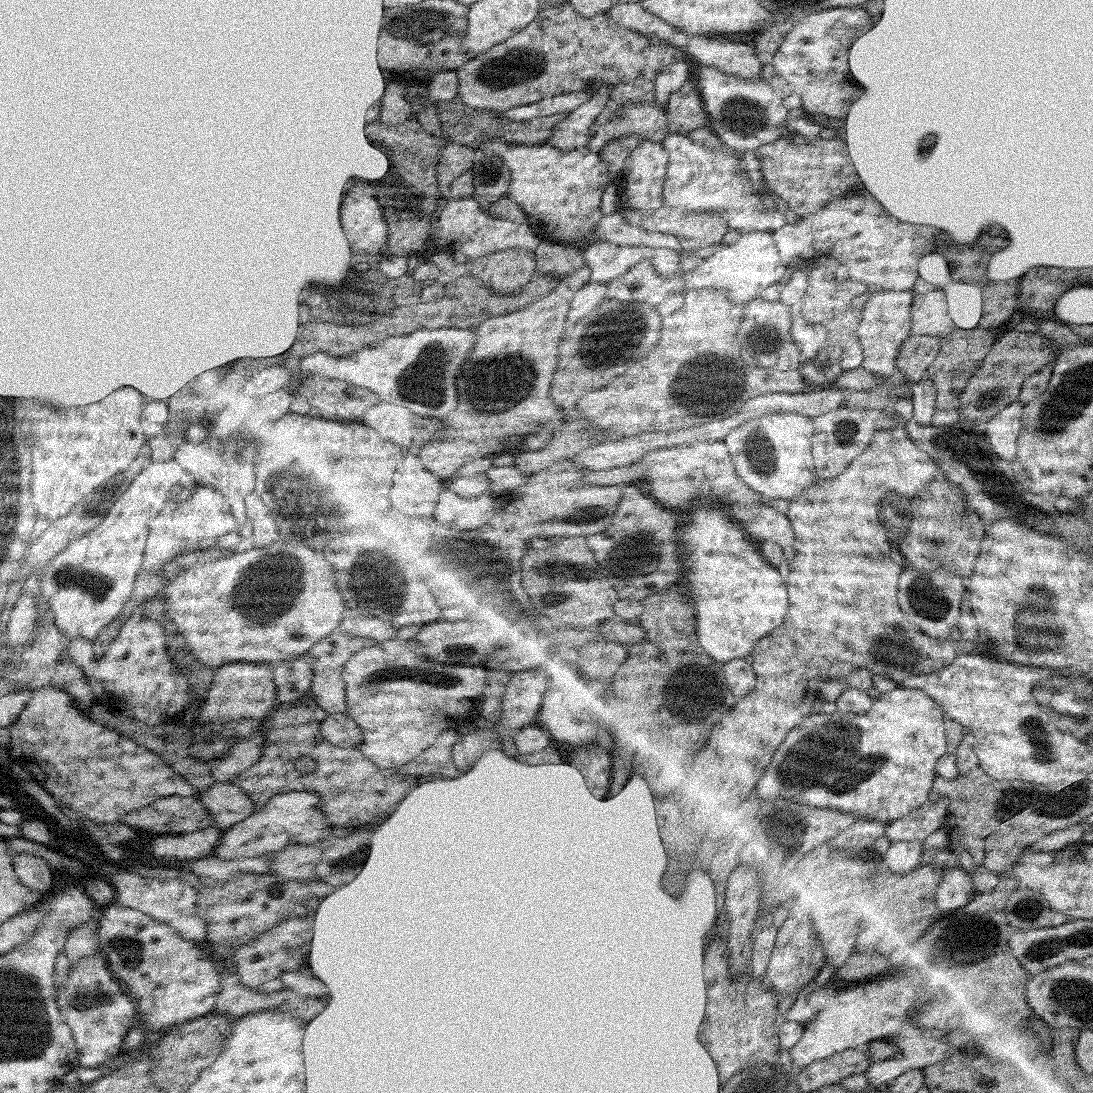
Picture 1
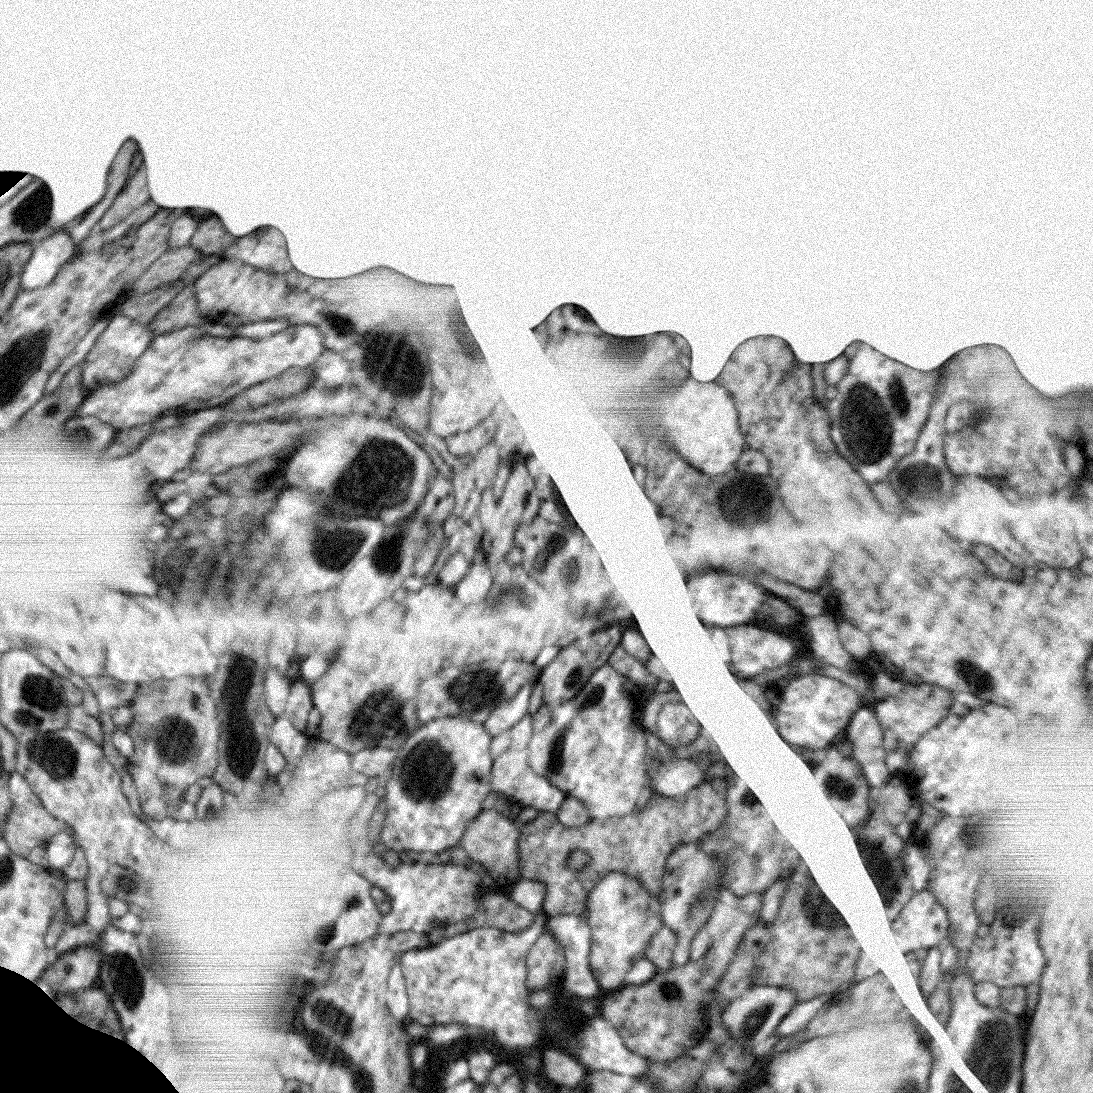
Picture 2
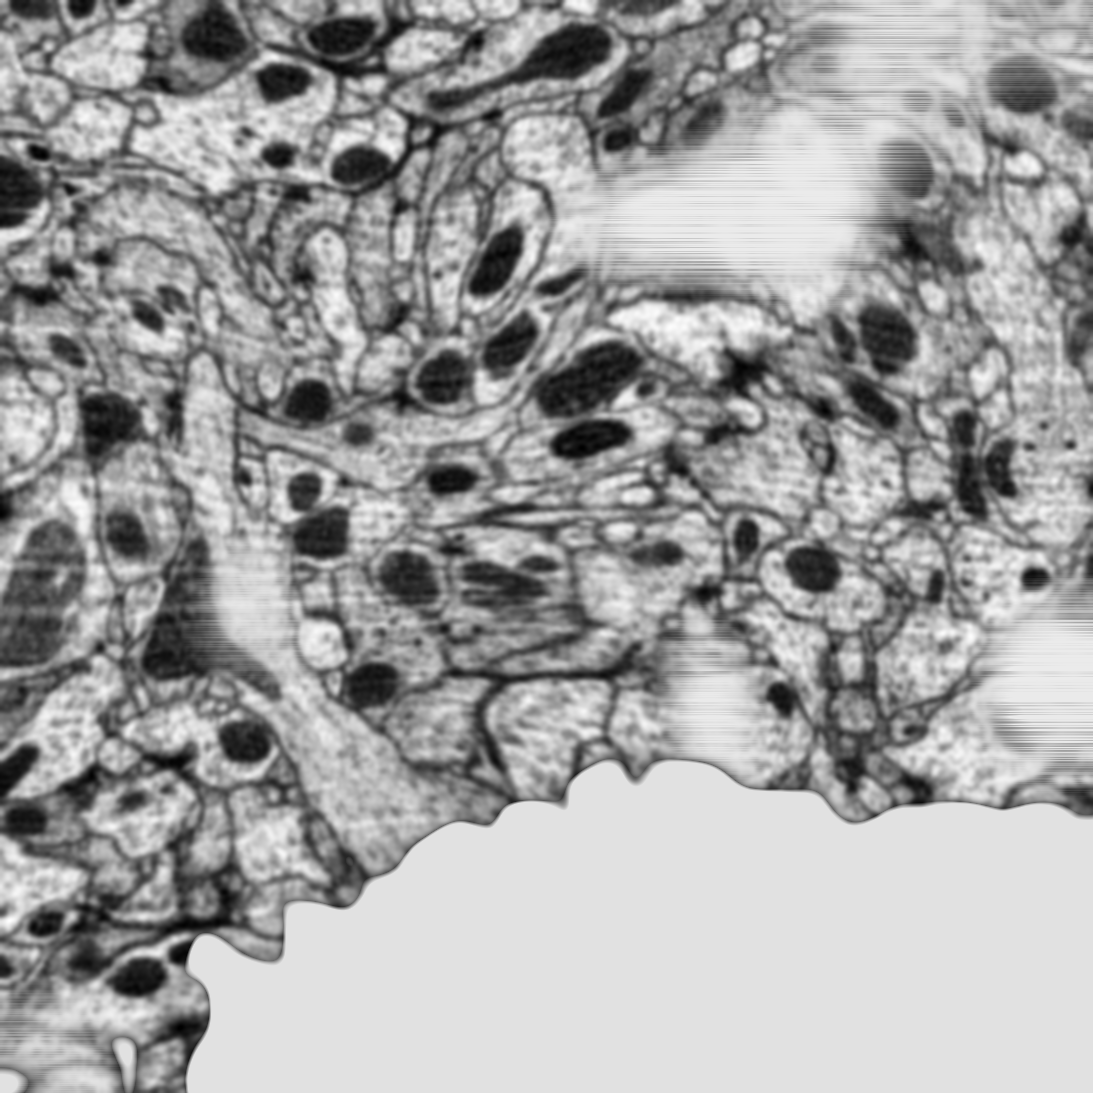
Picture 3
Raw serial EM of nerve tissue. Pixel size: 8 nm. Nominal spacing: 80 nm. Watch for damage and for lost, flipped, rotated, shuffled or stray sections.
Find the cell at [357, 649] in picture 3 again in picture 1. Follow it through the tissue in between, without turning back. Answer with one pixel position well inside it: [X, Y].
[669, 681]

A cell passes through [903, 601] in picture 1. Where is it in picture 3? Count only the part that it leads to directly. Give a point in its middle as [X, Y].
[140, 605]

